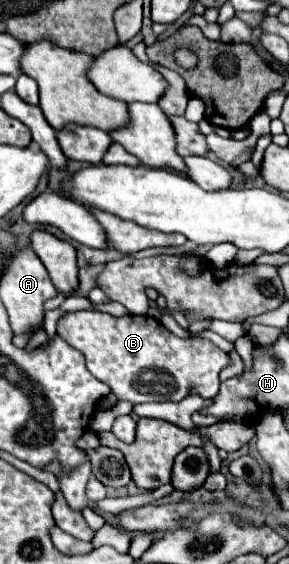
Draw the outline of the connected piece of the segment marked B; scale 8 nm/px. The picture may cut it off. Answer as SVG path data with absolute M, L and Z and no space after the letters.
M79 311L65 313L57 321L57 335L87 359L87 369L111 387L121 401L181 401L195 387L203 399L219 391L219 371L229 365L229 357L203 337L181 339L147 315L113 317L109 313Z

